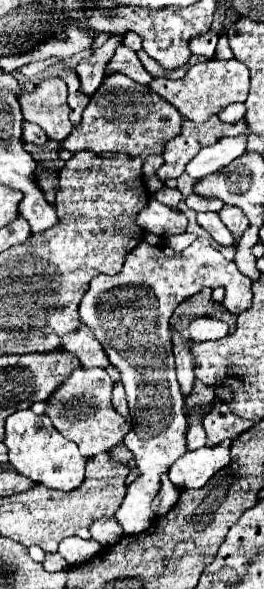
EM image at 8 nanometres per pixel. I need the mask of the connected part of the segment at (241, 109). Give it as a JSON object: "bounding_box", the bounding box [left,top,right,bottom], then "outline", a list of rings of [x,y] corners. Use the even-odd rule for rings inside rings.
{"bounding_box":[217,103,246,123],"outline":[[[234,103],[222,109],[217,116],[226,123],[234,123],[240,119],[244,119],[246,108],[244,103]]]}

